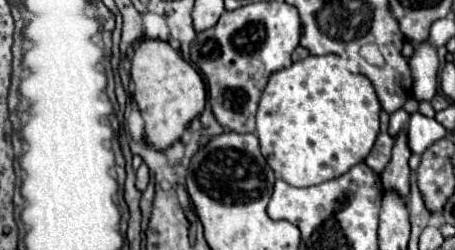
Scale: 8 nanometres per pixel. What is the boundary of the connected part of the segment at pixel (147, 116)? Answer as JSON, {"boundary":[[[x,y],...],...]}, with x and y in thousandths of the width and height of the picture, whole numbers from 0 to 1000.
{"boundary":[[[319,156],[288,236],[288,316],[297,332],[292,388],[319,484],[319,564],[345,604],[371,596],[398,556],[415,492],[446,452],[451,332],[442,300],[367,164]]]}

